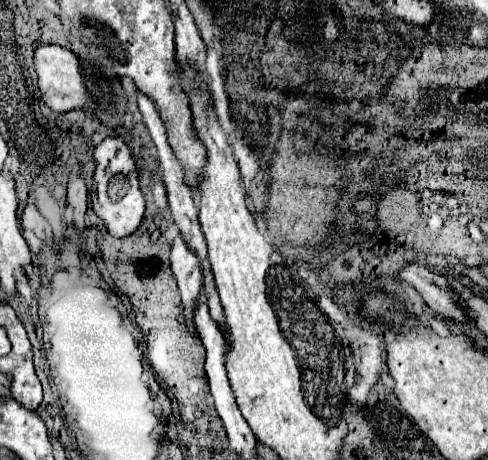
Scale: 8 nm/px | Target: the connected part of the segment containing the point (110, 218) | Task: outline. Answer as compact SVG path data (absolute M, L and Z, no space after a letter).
M107 137L94 150L96 170L94 170L94 182L92 182L92 208L96 216L106 224L108 232L114 238L124 238L136 232L142 214L144 214L144 196L138 188L138 176L136 166L130 156L127 144L116 137Z

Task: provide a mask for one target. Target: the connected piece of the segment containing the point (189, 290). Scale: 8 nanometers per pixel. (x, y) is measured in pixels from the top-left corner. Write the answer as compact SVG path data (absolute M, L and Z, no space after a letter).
M180 236L174 240L170 262L172 262L172 272L178 280L178 288L180 288L180 294L182 294L186 324L196 334L196 328L192 326L192 316L194 316L198 296L200 296L200 290L202 290L202 274L200 274L200 264L198 264L196 254L190 252L184 246Z

